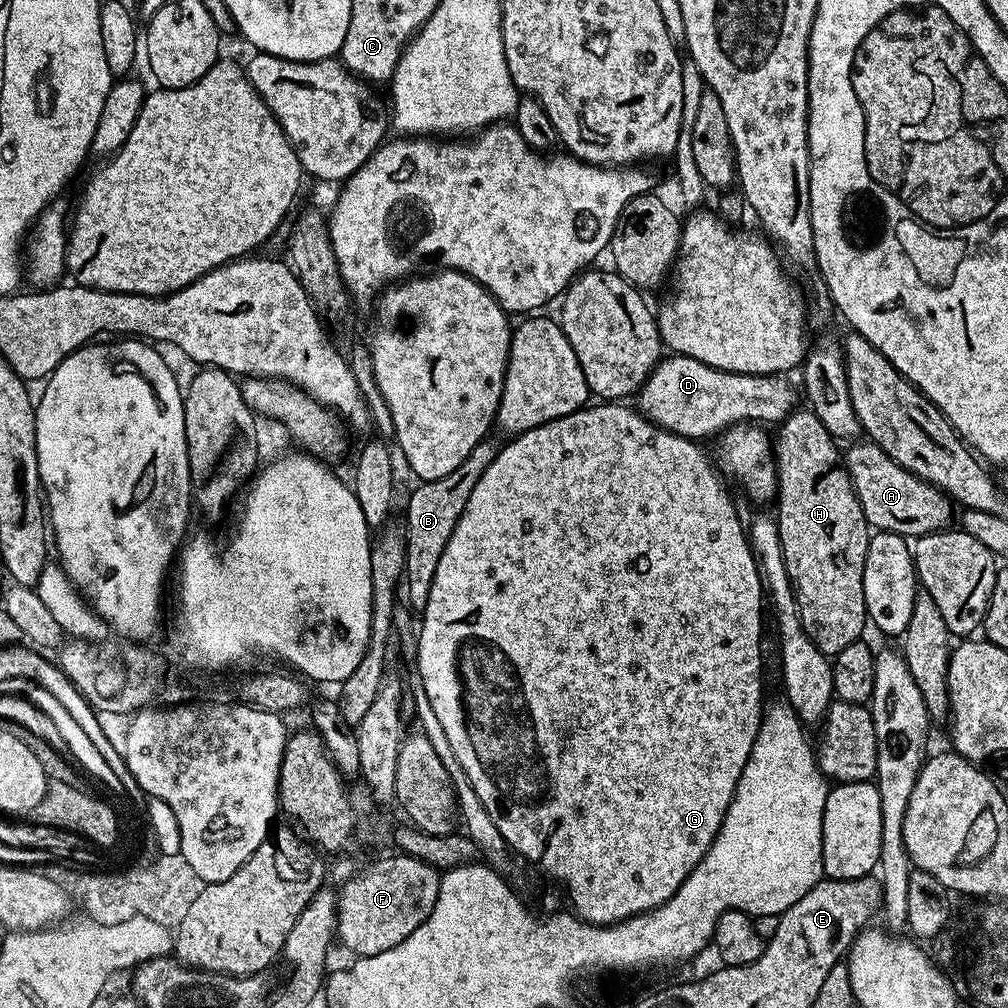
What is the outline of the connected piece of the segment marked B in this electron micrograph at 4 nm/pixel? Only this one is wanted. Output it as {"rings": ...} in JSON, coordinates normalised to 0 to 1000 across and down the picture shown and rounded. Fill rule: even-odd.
{"rings":[[[481,435],[466,446],[462,458],[454,462],[454,466],[446,466],[442,474],[423,476],[414,479],[413,485],[405,492],[405,501],[401,504],[399,519],[403,530],[403,558],[399,572],[399,587],[405,590],[405,599],[410,608],[420,608],[423,597],[427,593],[427,581],[431,581],[431,565],[435,565],[435,554],[438,554],[438,546],[442,546],[442,538],[446,538],[446,530],[450,530],[450,522],[454,522],[454,514],[458,514],[458,506],[462,506],[462,498],[466,498],[466,490],[470,490],[470,482],[474,482],[474,474],[482,470],[482,462],[490,458],[494,444]]]}

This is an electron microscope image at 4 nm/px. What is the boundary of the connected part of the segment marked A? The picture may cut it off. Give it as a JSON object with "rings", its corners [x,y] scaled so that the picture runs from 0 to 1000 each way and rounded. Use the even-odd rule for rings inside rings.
{"rings":[[[853,438],[842,439],[845,441],[842,442],[841,448],[839,444],[836,454],[845,475],[847,486],[851,490],[851,498],[855,502],[855,510],[859,514],[862,525],[870,528],[886,528],[898,534],[908,534],[924,528],[938,527],[943,521],[940,520],[943,516],[945,519],[946,508],[944,512],[944,504],[946,505],[946,497],[944,493],[933,484],[928,484],[923,478],[911,474],[903,466],[891,462],[891,458],[887,458],[869,440],[864,438],[849,439]]]}

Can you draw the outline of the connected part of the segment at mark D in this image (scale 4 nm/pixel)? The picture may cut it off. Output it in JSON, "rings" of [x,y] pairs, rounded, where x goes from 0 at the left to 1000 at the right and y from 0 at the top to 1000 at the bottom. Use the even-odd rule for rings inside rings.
{"rings":[[[663,351],[635,385],[633,408],[655,425],[691,438],[697,438],[697,433],[709,434],[727,421],[753,419],[770,423],[792,405],[790,389],[778,376],[774,371],[749,373],[721,369],[700,363],[692,355]]]}

